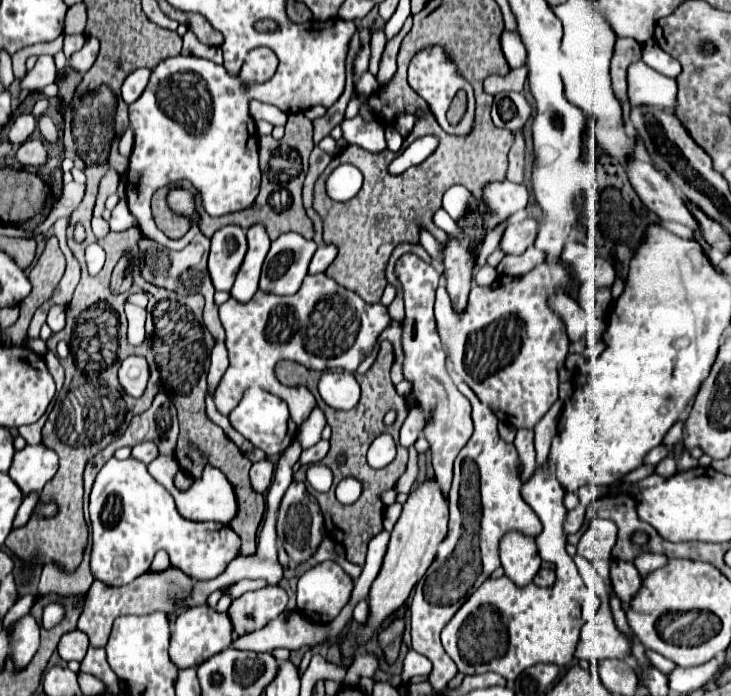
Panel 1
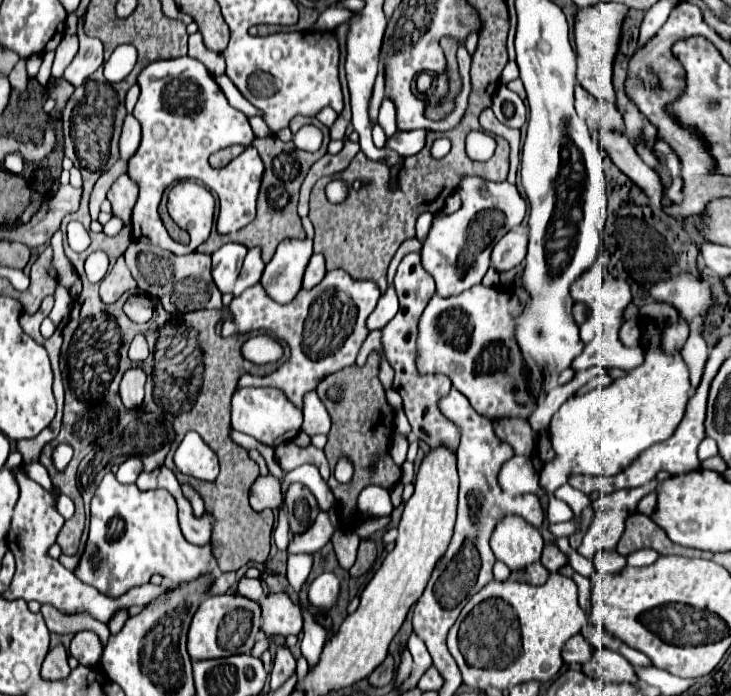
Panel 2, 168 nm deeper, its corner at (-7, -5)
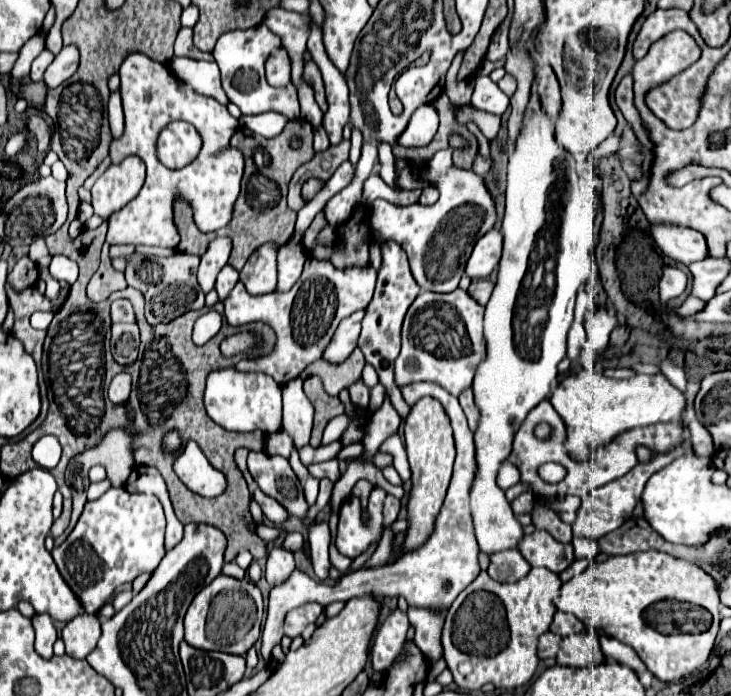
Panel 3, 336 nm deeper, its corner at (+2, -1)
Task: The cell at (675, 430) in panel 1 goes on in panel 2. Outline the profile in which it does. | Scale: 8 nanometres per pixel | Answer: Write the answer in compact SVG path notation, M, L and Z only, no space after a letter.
M695 317L689 324L689 337L680 351L682 358L688 365L690 373L690 395L698 387L703 374L705 363L709 357L709 348L706 340L698 333L698 327L702 325L704 319Z

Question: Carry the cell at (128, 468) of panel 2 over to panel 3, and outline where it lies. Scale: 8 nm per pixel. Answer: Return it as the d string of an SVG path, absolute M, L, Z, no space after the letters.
M105 479L105 481L101 481L101 483L91 483L91 485L89 485L89 491L87 491L87 501L99 499L109 487L111 487L109 479Z

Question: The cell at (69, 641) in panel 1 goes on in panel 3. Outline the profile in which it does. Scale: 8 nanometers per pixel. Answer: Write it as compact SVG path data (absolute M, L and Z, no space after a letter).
M77 615L63 627L61 637L65 641L67 655L75 659L85 659L95 649L101 637L99 619L93 615Z

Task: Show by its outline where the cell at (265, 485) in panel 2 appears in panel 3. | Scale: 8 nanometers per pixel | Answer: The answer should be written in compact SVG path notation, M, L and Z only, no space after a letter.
M257 489L253 495L255 495L255 501L261 505L263 515L265 515L271 523L281 525L281 523L285 523L285 521L291 517L291 515L285 511L285 507L281 507L275 499L267 497L263 491L259 491L259 489Z

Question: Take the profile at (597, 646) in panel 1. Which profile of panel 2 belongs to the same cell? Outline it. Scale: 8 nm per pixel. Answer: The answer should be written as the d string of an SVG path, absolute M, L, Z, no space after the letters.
M574 635L574 639L570 639L566 643L566 649L570 653L570 661L580 663L580 665L590 661L590 655L594 655L592 643L586 637L582 637L582 635Z

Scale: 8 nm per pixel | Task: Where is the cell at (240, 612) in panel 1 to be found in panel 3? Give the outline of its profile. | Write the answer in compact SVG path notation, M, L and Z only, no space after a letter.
M305 603L297 609L293 609L287 617L285 617L285 635L295 639L301 635L303 627L309 623L315 623L317 617L323 613L323 607L317 603Z

